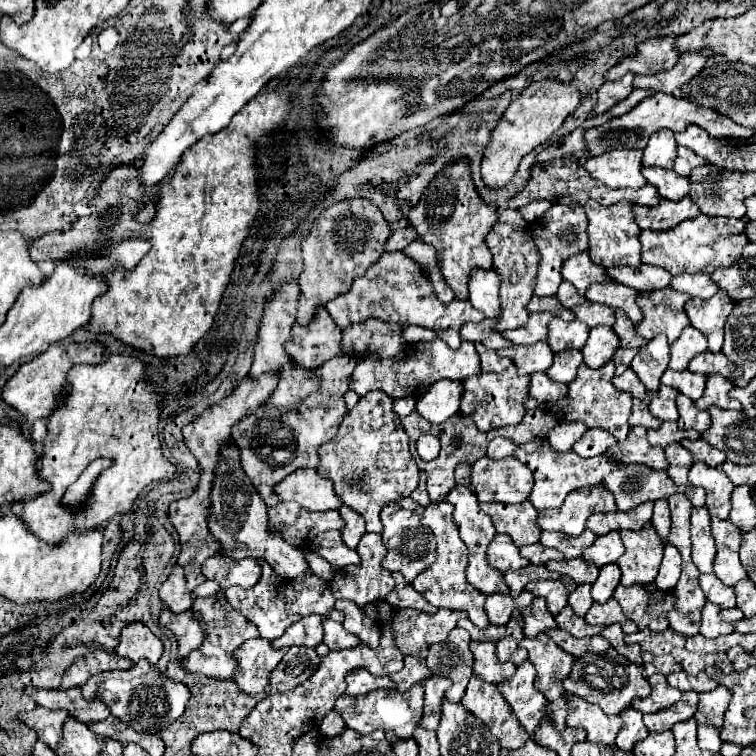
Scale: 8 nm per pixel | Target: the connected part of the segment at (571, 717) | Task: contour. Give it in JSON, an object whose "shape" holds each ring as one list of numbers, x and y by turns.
{"shape":[[569,695,569,715,567,715,567,725,569,727,583,727,587,731,587,741,591,743,603,743,603,745,613,745,615,737,621,729,621,717,609,717,605,715,599,707]]}

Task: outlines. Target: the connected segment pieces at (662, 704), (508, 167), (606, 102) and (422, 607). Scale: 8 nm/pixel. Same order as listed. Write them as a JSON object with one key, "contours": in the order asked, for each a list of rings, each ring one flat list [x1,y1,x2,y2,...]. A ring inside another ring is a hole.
{"contours":[[[663,673,651,675,647,681,651,685,651,695,645,699,635,699,631,703,631,707,637,709,639,713,657,713,661,709,675,705,681,699,681,691,669,687,667,677]],[[545,79,531,83,525,91,521,91,509,107,503,111,501,119,497,121,497,127,491,131,491,141,485,147,485,155,481,161,481,175,483,183,489,189,501,189,505,187,513,173,517,171,519,161,531,153,537,145,545,143,565,121,569,113,573,113,579,105,579,91,573,87,573,83,563,83,559,79]],[[627,73,623,79,619,79,619,81,605,81,599,89,597,89,597,105,595,105,595,113,599,115,599,113,605,113,605,111,609,111,617,101,621,101,621,99,625,99,631,91,633,91,633,87,631,87,631,83,633,83,633,73]],[[393,573,393,579,395,579,395,589,385,597,385,601,395,607,395,609,403,609,403,607,411,607,411,609,419,609,419,611,425,611,425,613,437,613,437,607,433,607,431,603,427,603,419,593,415,593,415,589,403,581,403,575,399,573]]]}

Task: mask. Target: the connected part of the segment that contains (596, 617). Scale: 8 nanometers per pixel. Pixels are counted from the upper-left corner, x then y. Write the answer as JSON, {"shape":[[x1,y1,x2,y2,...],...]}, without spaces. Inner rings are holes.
{"shape":[[611,597,607,603,603,603,603,605,595,603,595,605,587,611,585,621,591,623,591,625,611,625,611,623,621,623,621,627,623,627,625,633,635,633,635,631,639,631,637,625,635,625,631,619,627,619,627,617,623,615,619,603,617,603,613,597]]}

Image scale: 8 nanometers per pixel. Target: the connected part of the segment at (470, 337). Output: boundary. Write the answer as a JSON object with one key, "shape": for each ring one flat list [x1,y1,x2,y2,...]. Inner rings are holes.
{"shape":[[483,319,481,323,465,323,461,327,461,337,465,341,481,341,489,349,503,349,511,347,511,341,507,341,497,329,495,319]]}

